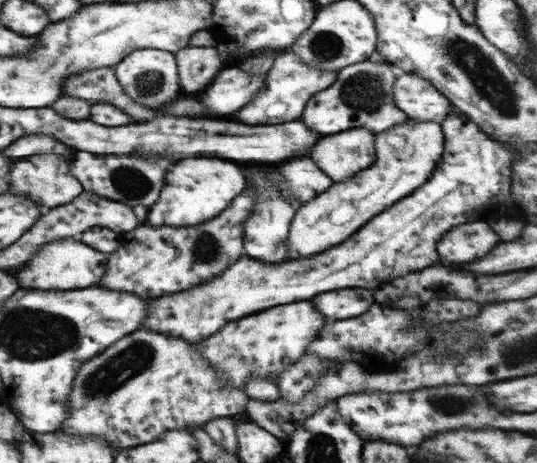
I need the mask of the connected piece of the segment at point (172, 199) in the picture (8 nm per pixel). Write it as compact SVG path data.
M187 158L187 160L181 160L169 174L167 174L167 184L165 184L165 188L163 188L163 194L161 194L161 198L150 208L148 208L147 218L149 218L149 222L145 222L146 224L153 224L153 226L197 226L202 222L209 221L213 217L216 217L223 208L227 208L229 206L229 202L244 190L245 187L245 178L241 176L241 170L235 166L235 164L231 164L231 162L225 162L225 160L219 160L219 158Z

